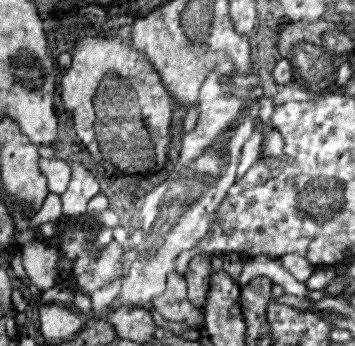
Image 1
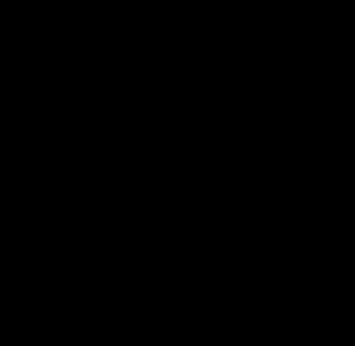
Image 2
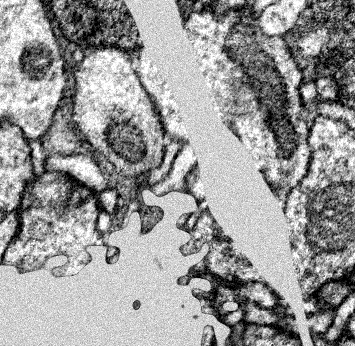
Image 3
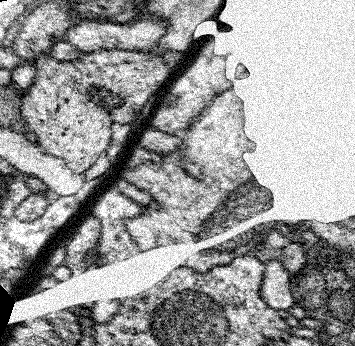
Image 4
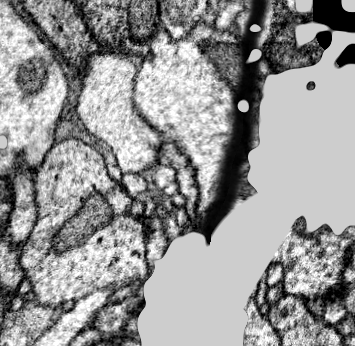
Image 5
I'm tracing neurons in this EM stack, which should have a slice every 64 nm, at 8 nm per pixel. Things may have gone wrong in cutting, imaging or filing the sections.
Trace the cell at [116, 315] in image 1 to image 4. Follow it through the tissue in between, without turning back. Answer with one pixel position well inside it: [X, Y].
[33, 205]

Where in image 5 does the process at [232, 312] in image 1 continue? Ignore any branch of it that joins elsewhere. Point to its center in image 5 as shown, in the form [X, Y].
[257, 345]

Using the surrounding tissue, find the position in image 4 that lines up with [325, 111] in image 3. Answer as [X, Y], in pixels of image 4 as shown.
[270, 258]

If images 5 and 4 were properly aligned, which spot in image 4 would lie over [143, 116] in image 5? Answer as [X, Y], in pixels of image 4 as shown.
[190, 115]

